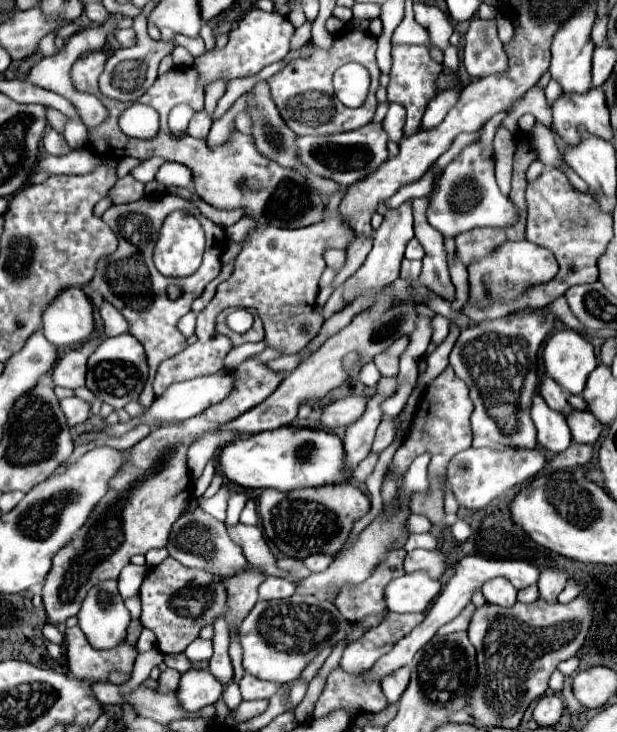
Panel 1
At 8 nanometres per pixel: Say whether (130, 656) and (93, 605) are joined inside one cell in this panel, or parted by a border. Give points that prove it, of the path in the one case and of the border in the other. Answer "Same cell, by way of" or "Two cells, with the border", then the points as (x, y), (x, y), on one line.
Two cells, with the border (78, 625), (88, 637), (90, 644), (100, 650), (115, 648), (126, 638)

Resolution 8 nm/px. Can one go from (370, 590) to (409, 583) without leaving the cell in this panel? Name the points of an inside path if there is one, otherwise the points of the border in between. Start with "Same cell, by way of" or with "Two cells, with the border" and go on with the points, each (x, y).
Two cells, with the border (388, 612), (386, 601), (383, 597), (384, 588), (386, 588), (386, 586), (392, 580), (395, 580), (396, 578), (403, 576), (405, 573)

